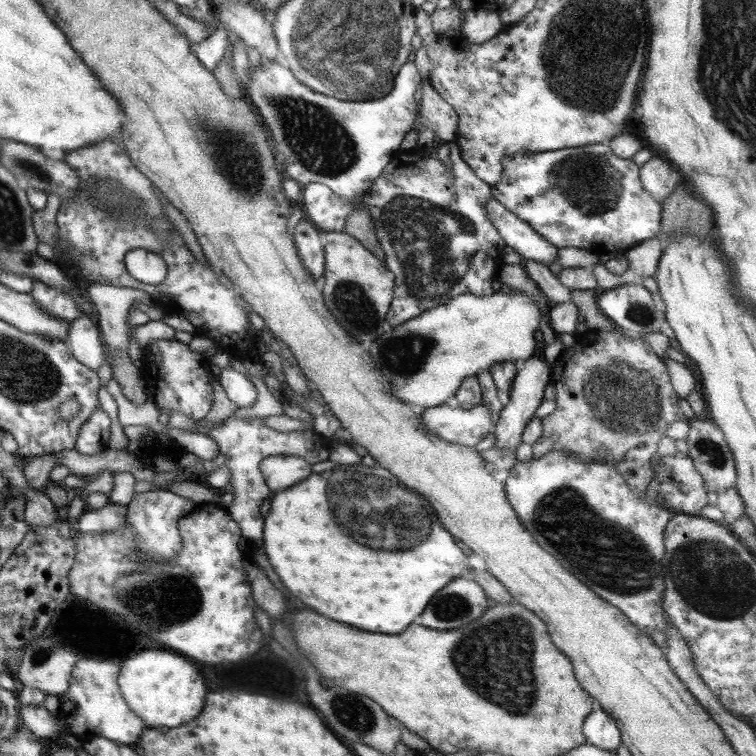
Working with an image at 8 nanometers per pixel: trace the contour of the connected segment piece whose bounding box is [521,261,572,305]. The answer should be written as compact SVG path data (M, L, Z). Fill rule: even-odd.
M535 261L521 263L527 276L537 285L537 288L546 296L548 303L561 304L572 300L570 290L559 282L546 265Z

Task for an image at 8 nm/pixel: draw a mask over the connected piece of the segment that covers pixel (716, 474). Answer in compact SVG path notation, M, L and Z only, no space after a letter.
M695 417L688 421L688 433L684 438L687 456L692 460L693 466L703 479L706 490L710 495L720 490L734 487L736 470L733 454L725 442L721 429L708 422L703 417Z

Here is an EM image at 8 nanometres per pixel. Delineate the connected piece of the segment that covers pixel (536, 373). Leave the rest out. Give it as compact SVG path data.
M528 356L523 366L516 370L515 376L510 382L510 389L508 390L508 402L498 412L498 419L493 424L492 433L495 437L496 449L513 449L522 440L522 432L525 424L534 416L535 409L542 401L543 390L545 385L551 380L551 370L549 365L543 358L539 356Z

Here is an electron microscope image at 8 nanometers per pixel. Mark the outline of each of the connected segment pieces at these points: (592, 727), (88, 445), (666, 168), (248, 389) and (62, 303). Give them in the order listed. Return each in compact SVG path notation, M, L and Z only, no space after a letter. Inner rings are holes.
M603 709L591 711L585 717L582 733L587 743L603 750L615 751L620 742L617 725Z
M95 405L87 420L77 431L74 448L79 454L98 454L108 448L109 418L107 414Z
M655 154L638 167L638 171L643 188L657 202L665 200L681 180L681 175L672 169L671 163Z
M222 368L217 380L225 391L228 400L231 400L238 408L247 408L255 402L257 391L253 383L233 368Z
M34 281L32 289L29 292L36 303L49 314L66 321L81 319L81 312L77 309L75 299L69 293L62 293L57 289L39 281Z

